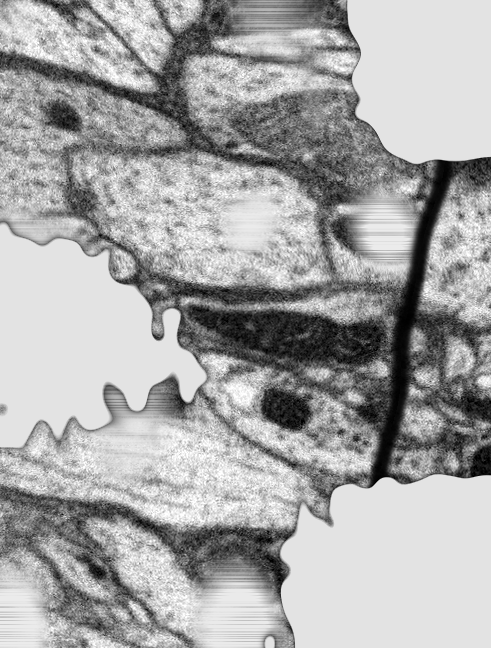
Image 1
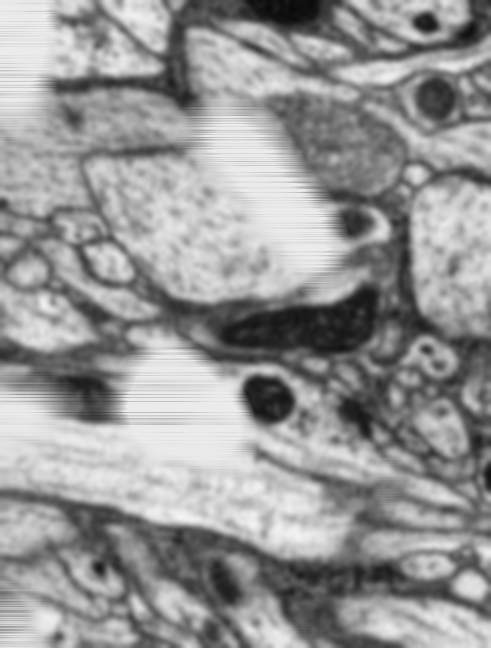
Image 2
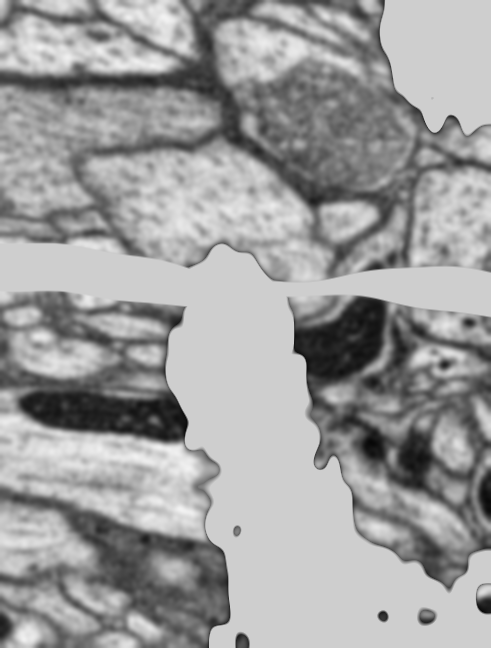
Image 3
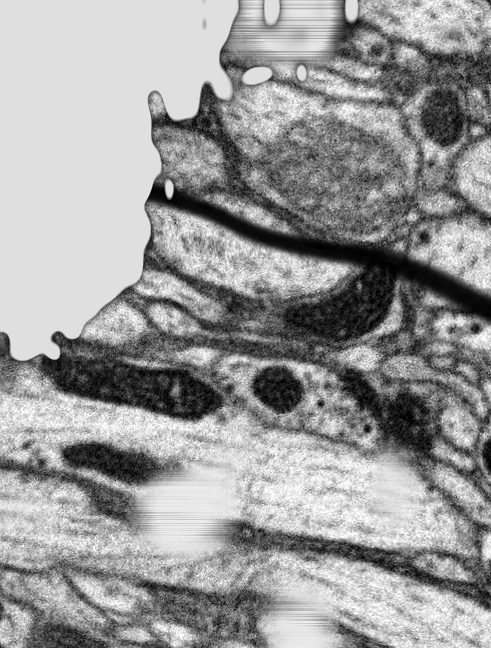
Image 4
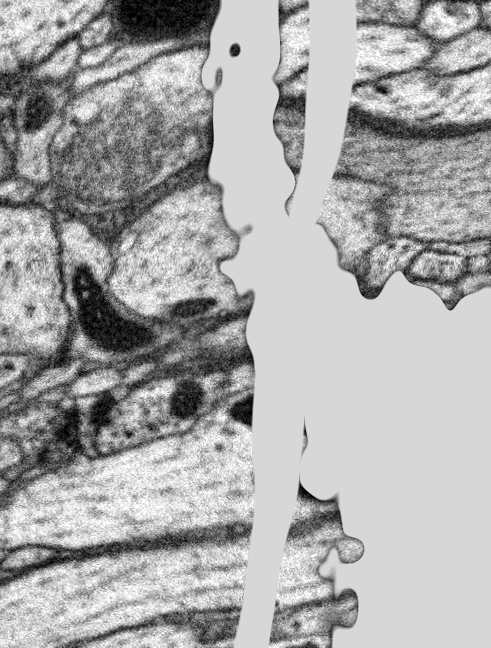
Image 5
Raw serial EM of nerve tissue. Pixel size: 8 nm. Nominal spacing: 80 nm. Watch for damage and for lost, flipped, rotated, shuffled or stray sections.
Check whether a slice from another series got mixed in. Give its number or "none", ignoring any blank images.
none

